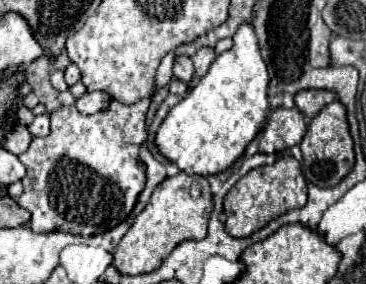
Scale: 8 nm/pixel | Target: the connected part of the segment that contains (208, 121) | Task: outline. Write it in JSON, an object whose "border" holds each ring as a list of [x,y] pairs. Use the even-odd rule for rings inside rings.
{"border":[[[244,22],[234,34],[234,46],[220,54],[206,76],[168,112],[156,132],[156,148],[190,176],[208,178],[226,172],[264,126],[266,102],[268,70],[256,46],[254,28]]]}

